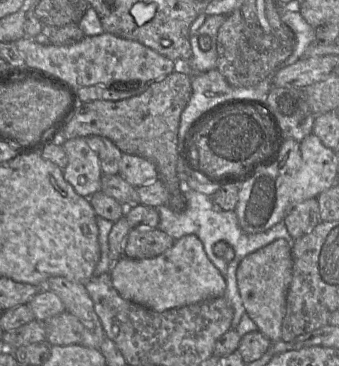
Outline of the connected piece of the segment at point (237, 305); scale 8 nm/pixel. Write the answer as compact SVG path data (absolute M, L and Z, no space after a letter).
M184 184L183 194L187 199L187 206L182 212L173 212L167 205L155 207L160 217L157 228L167 233L175 240L179 240L183 236L189 234L195 234L202 241L204 250L209 259L210 255L213 255L214 258L218 258L213 251L213 247L218 241L225 241L233 247L235 256L234 259L228 263L227 274L225 276L226 290L223 296L229 301L234 309L231 329L236 329L241 317L245 314L245 308L242 303L236 278L237 268L241 260L248 254L270 244L276 239L285 239L289 244L291 244L291 247L294 240L283 222L277 223L267 231L250 234L245 232L239 225L235 210L222 210L213 202L210 196L194 191L189 187L186 187Z

